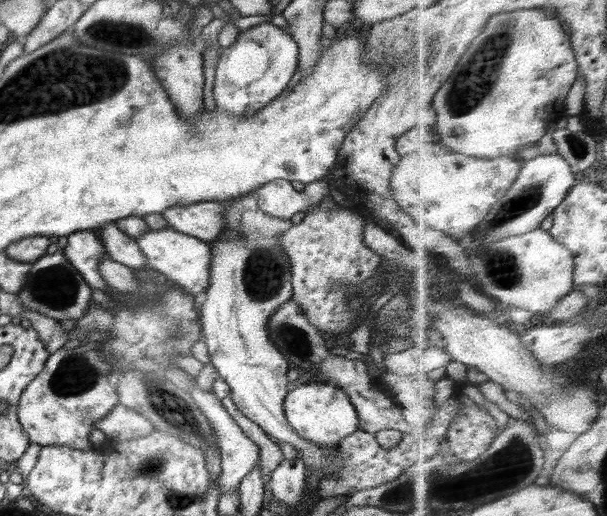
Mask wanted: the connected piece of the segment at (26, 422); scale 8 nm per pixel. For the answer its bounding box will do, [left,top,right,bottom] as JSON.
[18,345,119,452]

